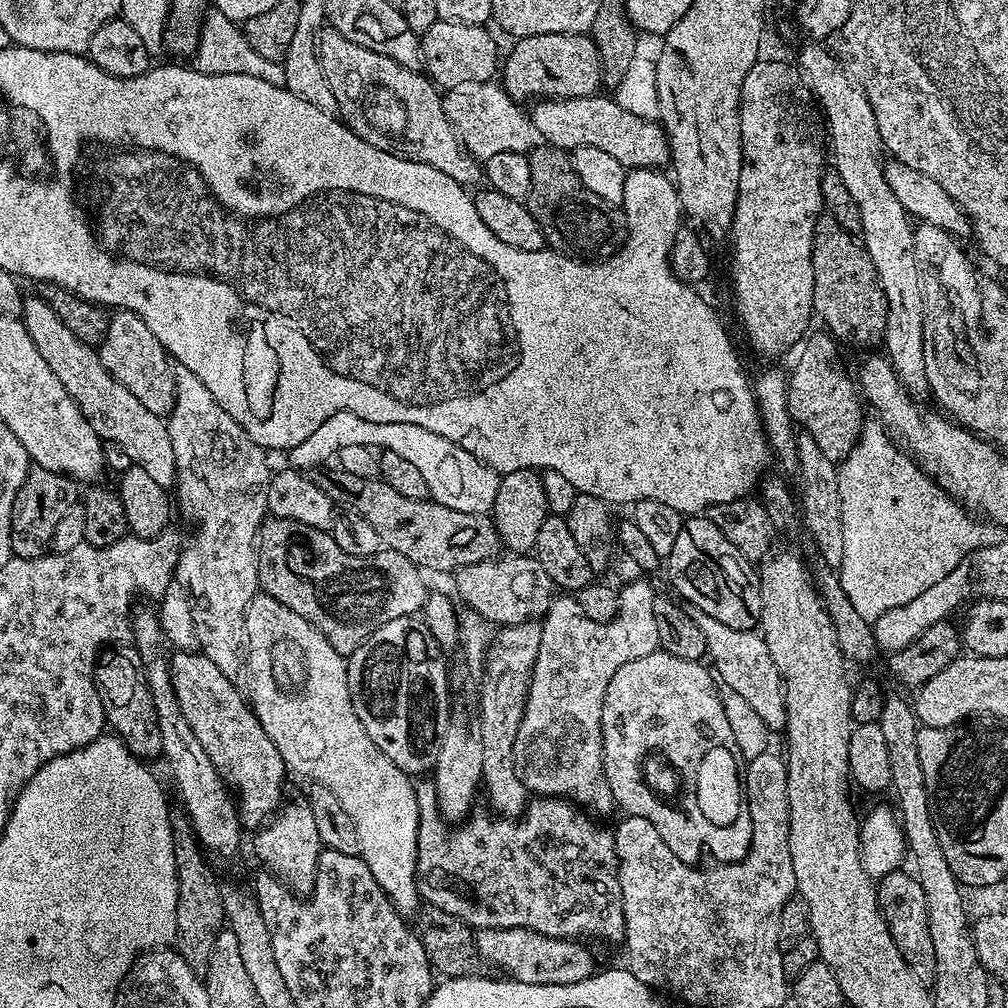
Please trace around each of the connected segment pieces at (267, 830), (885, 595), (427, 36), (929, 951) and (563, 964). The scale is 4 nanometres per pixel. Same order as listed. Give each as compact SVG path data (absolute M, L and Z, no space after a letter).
M303 799L293 804L285 803L255 833L256 852L265 869L277 880L282 881L291 892L297 894L311 893L316 885L316 867L320 861L322 845L318 838L318 826L314 822L314 814L310 814L310 806Z
M868 422L860 429L860 437L854 450L850 450L848 457L839 461L836 469L836 486L842 516L842 562L838 566L840 581L842 582L842 590L846 590L846 598L850 598L854 610L858 610L858 614L862 614L864 620L875 622L882 614L886 614L886 610L914 602L914 598L918 598L918 594L923 594L925 590L930 590L930 586L934 586L934 582L946 578L946 574L950 574L950 570L954 570L954 566L958 566L958 562L962 562L962 558L968 556L970 551L968 527L971 526L973 517L948 493L943 492L937 486L936 481L907 452L897 447L883 424Z
M436 20L430 30L420 36L420 49L424 59L422 68L429 80L441 89L462 88L474 82L492 80L498 72L496 40L487 27L478 24L459 24Z
M897 870L886 874L878 882L876 901L880 903L880 911L884 913L884 921L894 938L894 946L902 954L906 966L926 986L931 985L936 977L934 962L934 942L930 942L930 918L926 910L926 894L919 880L911 871Z
M481 928L475 933L476 952L481 961L505 968L514 980L531 984L573 984L593 975L592 956L576 938L559 940L529 928Z

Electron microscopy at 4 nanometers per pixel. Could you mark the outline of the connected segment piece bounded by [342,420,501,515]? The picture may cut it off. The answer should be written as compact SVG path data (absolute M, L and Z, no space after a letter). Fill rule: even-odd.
M352 420L352 428L358 428L357 436L342 436L349 444L367 444L376 450L394 451L415 465L422 478L426 478L428 495L432 500L465 514L491 513L494 498L498 494L501 473L474 458L474 454L462 450L462 446L450 442L442 434L434 434L413 424L379 424Z

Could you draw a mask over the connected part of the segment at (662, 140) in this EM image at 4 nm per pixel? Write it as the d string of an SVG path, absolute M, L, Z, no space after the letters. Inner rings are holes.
M597 94L565 100L537 100L531 105L530 115L537 137L551 147L571 150L594 146L606 150L626 170L634 168L663 169L669 163L668 136L655 120L638 118L630 110L618 106L611 95ZM664 164L664 165L663 165Z

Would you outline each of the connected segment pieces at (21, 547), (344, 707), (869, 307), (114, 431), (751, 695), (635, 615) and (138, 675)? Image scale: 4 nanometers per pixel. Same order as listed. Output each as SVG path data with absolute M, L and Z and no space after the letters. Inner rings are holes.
M39 466L28 469L26 482L18 490L14 498L12 511L12 554L22 558L38 558L52 548L54 532L58 530L58 521L66 514L66 510L77 507L82 492L77 481L62 472L55 472Z
M263 594L256 595L246 610L246 638L248 639L248 667L246 669L248 683L246 688L250 693L252 710L256 713L262 730L266 730L270 742L274 742L274 746L278 746L278 754L282 754L285 765L289 769L297 768L302 775L309 776L307 778L309 781L334 790L338 802L342 802L346 814L350 814L350 819L354 821L354 827L358 829L360 856L366 862L366 866L370 866L370 874L374 874L374 882L378 882L378 886L382 886L382 890L388 895L393 906L400 911L401 916L411 917L422 904L416 871L416 843L418 842L418 826L420 825L416 789L408 773L398 770L398 766L394 766L394 762L390 762L390 758L386 758L386 754L382 754L382 750L378 750L378 746L374 746L370 734L366 734L366 726L362 726L358 714L354 714L354 702L350 698L348 666L345 657L340 656L338 650L334 650L334 646L330 646L330 642L326 642L324 635L313 624L306 622L306 618L302 618L302 614L294 614L294 610L290 610L290 606L282 606L282 602Z
M821 214L816 219L812 239L812 265L814 266L814 302L812 311L823 327L837 341L845 340L856 348L879 345L886 330L886 298L863 243L846 231L834 217Z
M43 295L23 297L22 319L26 330L34 338L34 345L38 346L38 352L46 358L50 370L58 374L58 382L66 386L101 441L118 442L129 452L135 467L146 470L158 486L171 489L176 483L176 458L167 423L161 417L150 414L150 410L146 410L146 406L142 406L142 402L138 402L138 398L134 398L122 382L108 373L106 366L102 366L99 351L87 340L81 340L73 328L66 326L64 319Z
M691 609L694 622L698 622L698 630L706 634L706 656L716 663L715 675L724 688L734 690L734 694L742 694L750 706L754 706L754 714L762 718L762 722L770 730L783 729L786 722L786 702L784 701L784 682L778 674L778 666L774 666L774 658L770 658L770 650L766 650L766 642L759 631L733 630L731 626L718 622L718 618L710 618L702 610Z
M636 580L625 588L621 587L619 593L620 609L608 624L590 622L590 618L582 614L582 606L578 606L575 595L560 594L553 599L542 617L541 649L533 664L532 680L513 748L516 775L529 793L537 797L559 796L583 806L592 814L613 811L614 808L602 754L602 698L606 698L606 686L610 686L610 678L614 678L626 662L646 658L646 654L660 648L658 625L654 622L657 589L652 589L644 580Z
M120 646L115 650L101 651L96 662L96 683L103 697L107 727L135 756L159 757L162 753L162 734L158 730L158 714L154 712L154 698L146 682L142 658L135 647Z

